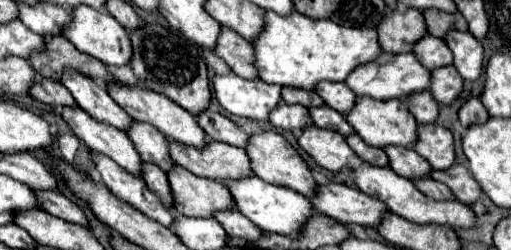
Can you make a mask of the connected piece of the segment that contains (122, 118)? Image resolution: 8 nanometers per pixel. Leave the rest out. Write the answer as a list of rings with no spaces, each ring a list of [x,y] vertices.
[[[65,71],[63,81],[61,81],[71,95],[77,99],[79,107],[85,109],[93,119],[99,123],[111,125],[121,131],[129,131],[133,125],[133,117],[125,113],[109,95],[107,85],[103,81],[93,81],[81,73],[75,71]]]

